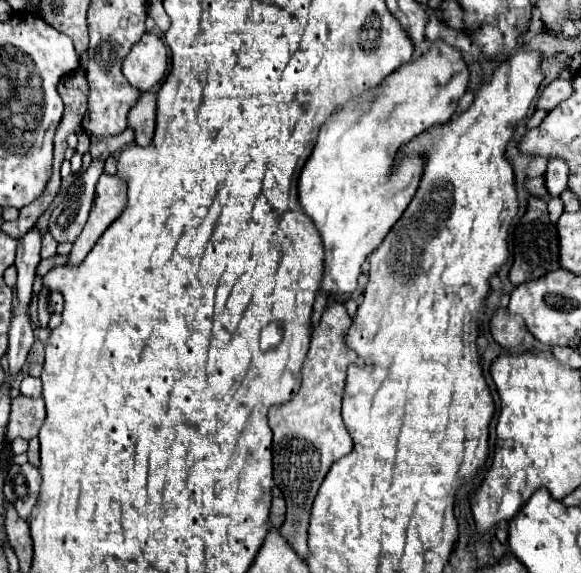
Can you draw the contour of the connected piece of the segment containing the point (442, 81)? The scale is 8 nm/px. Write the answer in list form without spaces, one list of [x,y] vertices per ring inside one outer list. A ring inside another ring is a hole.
[[[435,41],[431,51],[425,53],[421,61],[405,63],[401,69],[397,69],[397,73],[393,73],[393,77],[383,81],[381,89],[377,89],[377,101],[369,101],[369,105],[361,105],[361,109],[357,109],[357,105],[347,105],[341,109],[341,113],[337,113],[337,117],[331,117],[321,127],[317,145],[299,177],[299,203],[323,241],[325,273],[319,289],[323,295],[355,291],[361,275],[361,263],[365,263],[371,249],[381,245],[389,229],[401,217],[405,205],[409,205],[413,199],[417,181],[421,177],[421,161],[417,161],[417,157],[405,157],[399,167],[391,167],[397,151],[435,123],[449,121],[467,89],[467,79],[469,71],[461,53],[447,43]]]

